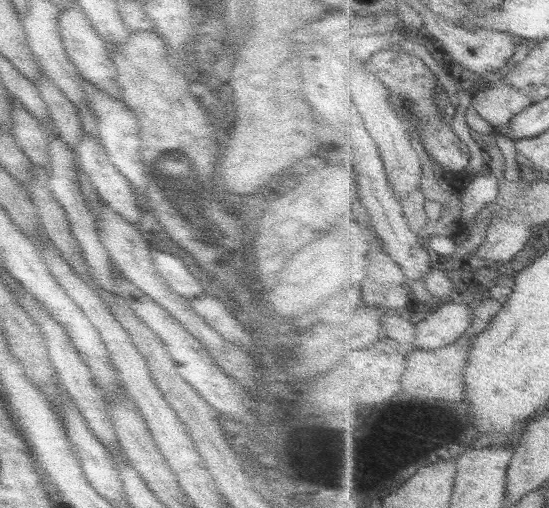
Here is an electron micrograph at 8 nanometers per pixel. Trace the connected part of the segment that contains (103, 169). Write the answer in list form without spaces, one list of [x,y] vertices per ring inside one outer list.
[[[82,136],[78,146],[82,168],[92,178],[101,202],[128,222],[142,228],[142,212],[137,194],[130,181],[108,160],[106,150],[98,138]]]

